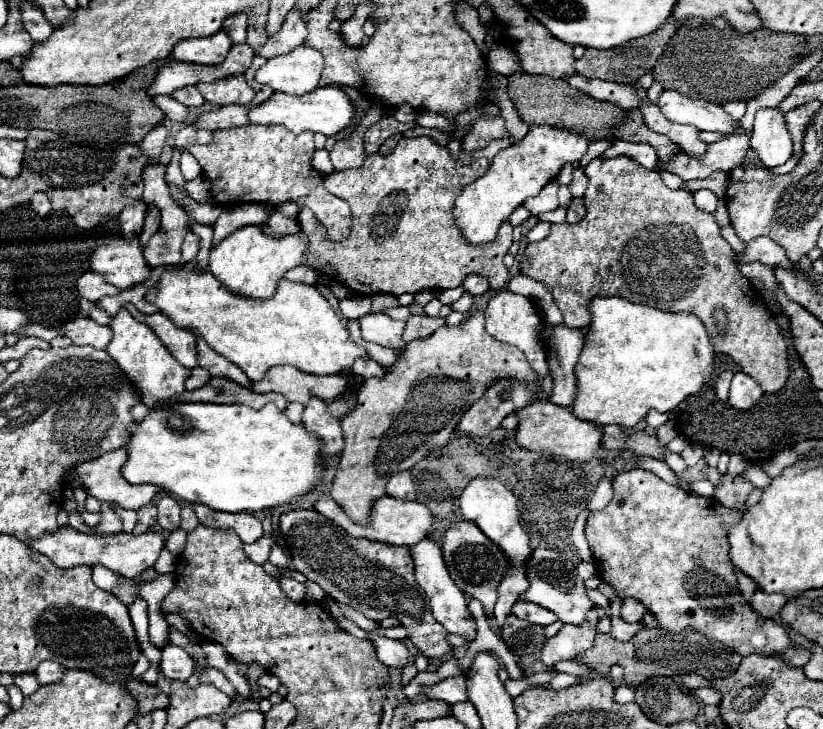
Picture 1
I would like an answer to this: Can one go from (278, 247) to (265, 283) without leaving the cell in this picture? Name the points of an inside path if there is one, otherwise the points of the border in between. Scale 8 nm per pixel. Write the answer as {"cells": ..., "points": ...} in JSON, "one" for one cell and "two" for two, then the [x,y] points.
{"cells":"one","points":[[273,261]]}

